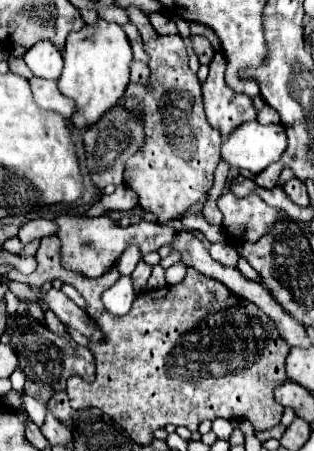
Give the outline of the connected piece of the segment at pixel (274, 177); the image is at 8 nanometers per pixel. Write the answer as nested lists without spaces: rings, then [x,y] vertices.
[[[280,162],[270,164],[266,170],[262,170],[262,172],[256,176],[258,186],[262,186],[262,188],[274,188],[276,182],[278,182],[280,172],[282,172],[282,164],[280,164]]]

